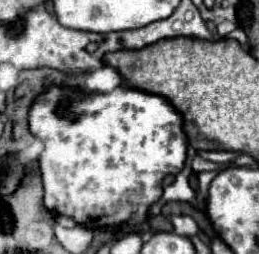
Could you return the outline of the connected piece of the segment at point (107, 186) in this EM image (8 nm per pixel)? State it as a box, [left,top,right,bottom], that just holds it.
[30,84,188,228]

